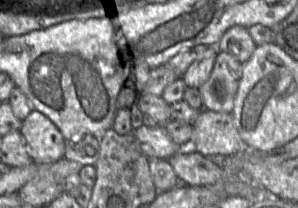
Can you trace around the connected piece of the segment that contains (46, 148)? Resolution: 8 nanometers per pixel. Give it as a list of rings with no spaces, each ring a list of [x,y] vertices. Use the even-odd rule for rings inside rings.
[[[32,110],[22,121],[20,133],[32,161],[47,164],[64,157],[65,138],[56,125],[41,112]]]

